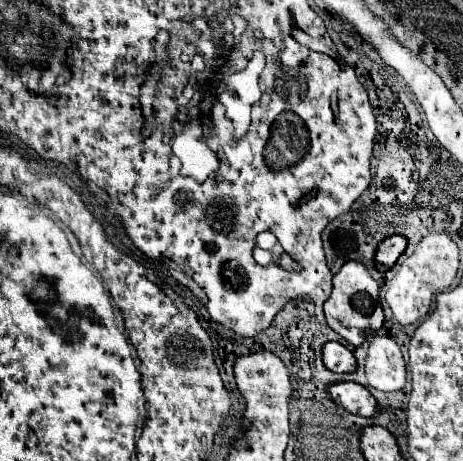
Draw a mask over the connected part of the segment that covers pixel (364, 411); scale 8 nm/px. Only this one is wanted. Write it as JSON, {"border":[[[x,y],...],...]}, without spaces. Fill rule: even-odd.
{"border":[[[354,381],[332,383],[328,387],[328,397],[336,405],[342,405],[346,411],[362,415],[362,417],[372,417],[378,411],[376,399],[370,395],[370,391]]]}

